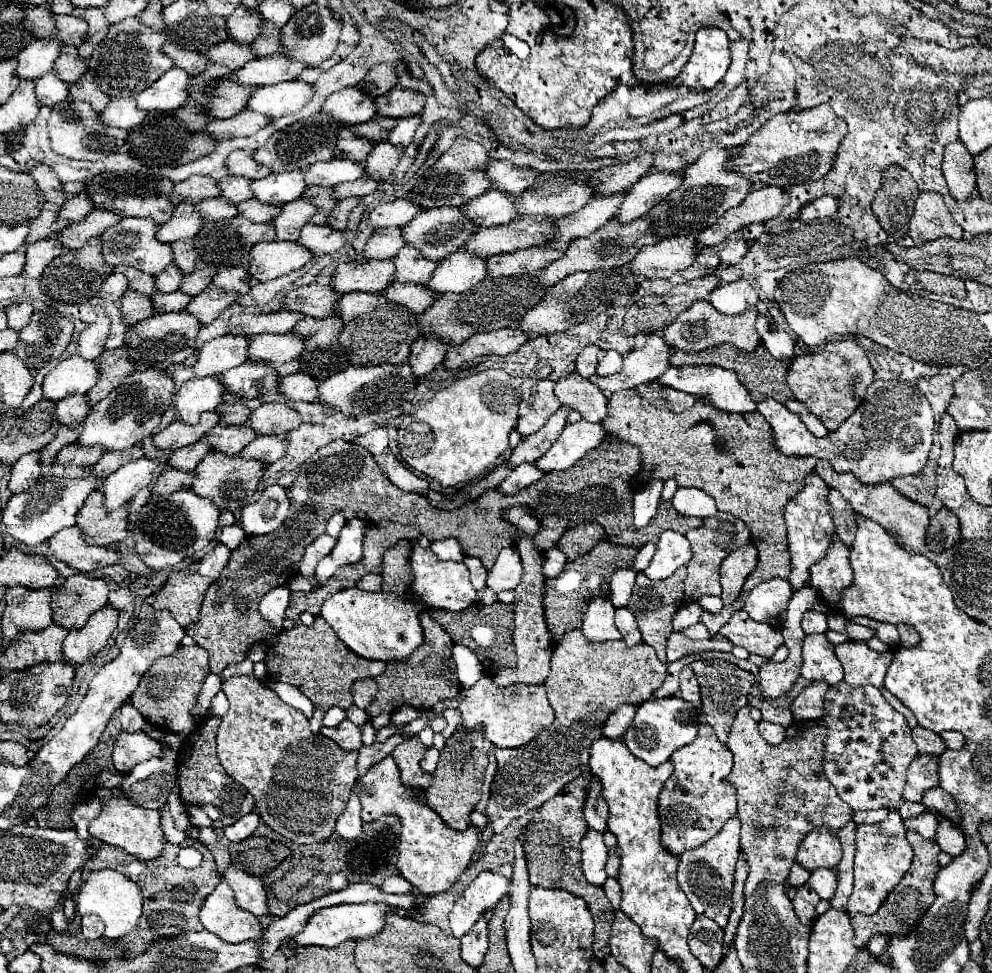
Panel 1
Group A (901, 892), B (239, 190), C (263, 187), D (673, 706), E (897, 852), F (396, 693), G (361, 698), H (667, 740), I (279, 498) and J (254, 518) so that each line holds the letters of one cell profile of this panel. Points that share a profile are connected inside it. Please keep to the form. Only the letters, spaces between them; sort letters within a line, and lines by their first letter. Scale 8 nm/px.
A
B
C
D H
E
F
G
I J

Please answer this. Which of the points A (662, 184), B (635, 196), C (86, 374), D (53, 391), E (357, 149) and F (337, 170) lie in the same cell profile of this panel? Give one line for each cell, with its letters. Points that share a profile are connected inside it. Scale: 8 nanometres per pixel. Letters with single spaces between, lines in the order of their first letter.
A B
C D
E
F

